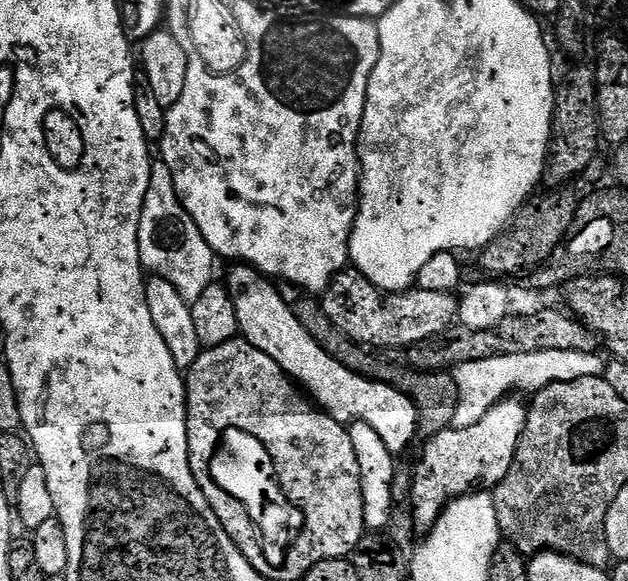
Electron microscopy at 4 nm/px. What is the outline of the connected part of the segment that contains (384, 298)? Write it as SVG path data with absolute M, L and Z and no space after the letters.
M355 270L339 272L322 294L326 318L330 318L342 334L369 350L407 350L432 336L445 335L457 323L457 305L457 297L453 293L422 290L419 286L413 286L406 292L383 292Z

